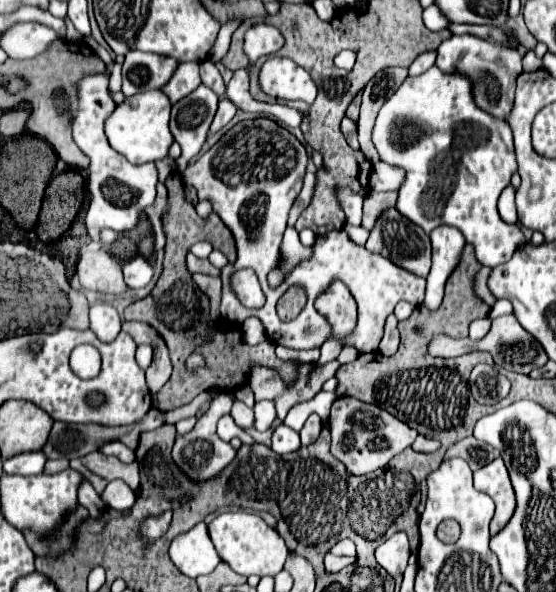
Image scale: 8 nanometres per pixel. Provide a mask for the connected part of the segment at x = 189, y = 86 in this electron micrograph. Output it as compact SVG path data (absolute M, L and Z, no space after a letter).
M180 63L174 71L174 77L162 87L162 93L168 95L172 103L176 103L188 93L192 93L200 83L202 81L198 75L198 63Z

